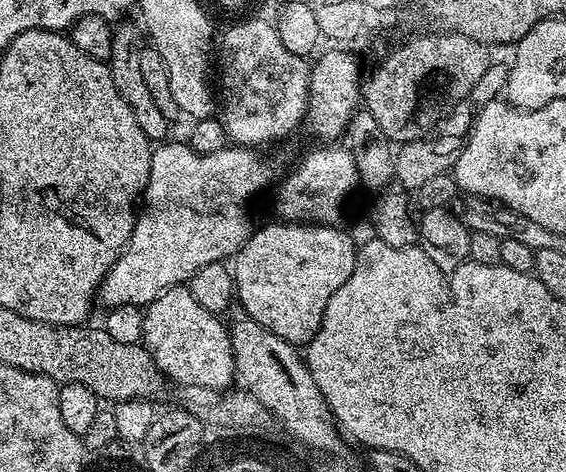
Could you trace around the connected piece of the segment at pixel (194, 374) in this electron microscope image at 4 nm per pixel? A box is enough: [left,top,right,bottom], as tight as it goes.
[142,285,235,391]

